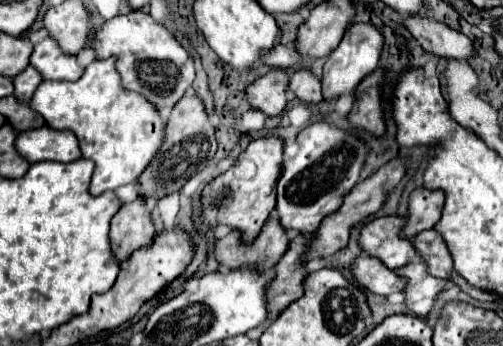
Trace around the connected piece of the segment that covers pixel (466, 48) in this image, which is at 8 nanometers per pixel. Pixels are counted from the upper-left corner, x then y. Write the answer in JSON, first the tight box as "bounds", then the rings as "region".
{"bounds":[403,16,475,60],"region":[[[403,16],[403,24],[427,52],[459,60],[467,60],[475,54],[473,44],[465,34],[439,20],[425,20],[425,16]]]}

